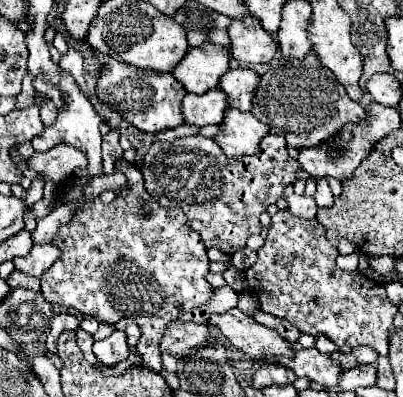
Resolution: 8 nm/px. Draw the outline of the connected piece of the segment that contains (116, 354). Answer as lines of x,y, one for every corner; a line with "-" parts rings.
114,330
108,338
94,342
94,354
98,362
106,368
116,366
118,362
128,358
128,344
126,344
126,334
120,330

